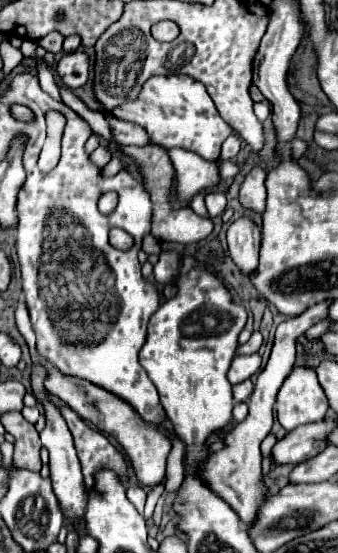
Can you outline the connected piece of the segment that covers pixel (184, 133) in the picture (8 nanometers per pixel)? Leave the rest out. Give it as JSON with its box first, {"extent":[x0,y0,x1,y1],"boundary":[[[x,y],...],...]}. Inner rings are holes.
{"extent":[112,74,232,161],"boundary":[[[184,74],[154,76],[144,84],[136,100],[126,102],[112,112],[126,122],[140,124],[158,146],[186,148],[190,152],[198,152],[208,161],[219,159],[222,142],[232,134],[232,128],[220,118],[220,114],[216,114],[216,106],[206,88]]]}

